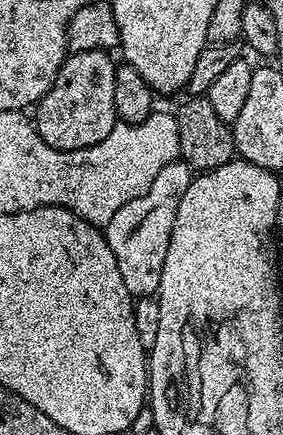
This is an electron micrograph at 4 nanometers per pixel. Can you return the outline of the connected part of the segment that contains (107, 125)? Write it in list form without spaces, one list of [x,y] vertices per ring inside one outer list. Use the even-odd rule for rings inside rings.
[[[99,49],[66,55],[48,94],[35,108],[37,111],[37,116],[35,115],[37,132],[52,148],[74,152],[75,150],[83,150],[87,146],[95,146],[99,142],[103,142],[103,138],[107,138],[114,126],[119,123],[115,110],[115,74],[118,65],[113,64],[111,56],[108,51]]]

